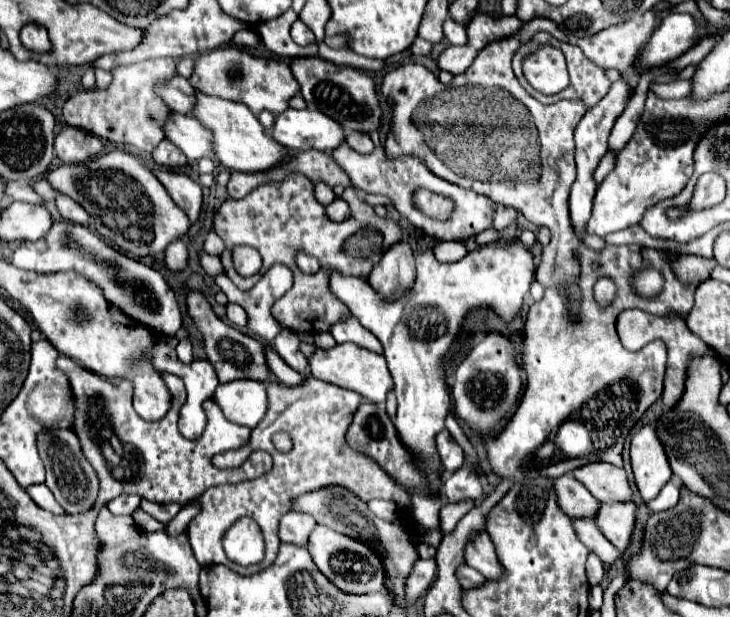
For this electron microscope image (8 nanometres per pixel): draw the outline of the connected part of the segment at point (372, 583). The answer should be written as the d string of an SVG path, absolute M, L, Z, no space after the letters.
M316 526L308 538L306 548L312 554L314 564L318 564L318 570L338 590L342 590L346 594L372 594L372 592L380 592L384 588L382 560L370 546L366 546L350 536L338 534L326 526Z

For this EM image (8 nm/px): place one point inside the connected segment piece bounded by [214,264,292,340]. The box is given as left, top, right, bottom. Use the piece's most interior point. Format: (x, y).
(276, 281)

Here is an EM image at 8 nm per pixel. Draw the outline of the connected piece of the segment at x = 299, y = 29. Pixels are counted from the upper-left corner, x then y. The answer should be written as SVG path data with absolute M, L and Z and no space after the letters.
M296 20L296 22L292 24L292 38L294 38L300 46L316 44L316 38L314 38L312 30L310 30L302 20Z

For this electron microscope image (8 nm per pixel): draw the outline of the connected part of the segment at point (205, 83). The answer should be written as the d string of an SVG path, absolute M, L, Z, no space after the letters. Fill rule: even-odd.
M216 48L214 52L204 52L194 58L194 74L190 76L190 84L198 88L198 92L208 96L218 96L232 102L246 104L252 114L260 114L262 110L270 110L280 114L288 108L288 100L298 94L298 82L288 64L280 60L256 58L238 48ZM238 70L238 76L230 76Z

